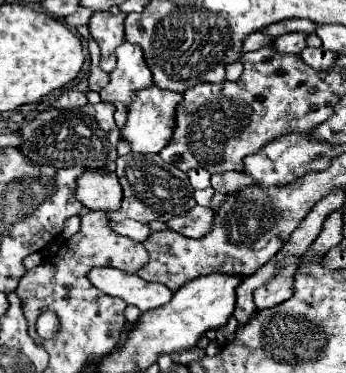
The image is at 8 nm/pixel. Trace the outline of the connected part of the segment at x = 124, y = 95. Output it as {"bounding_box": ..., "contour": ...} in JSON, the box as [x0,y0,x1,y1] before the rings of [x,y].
{"bounding_box":[99,43,153,105],"contour":[[[123,43],[115,49],[117,67],[109,73],[109,83],[99,91],[103,101],[109,103],[125,103],[129,105],[133,99],[133,91],[141,87],[149,87],[153,83],[153,75],[143,59],[143,51],[137,45]]]}

